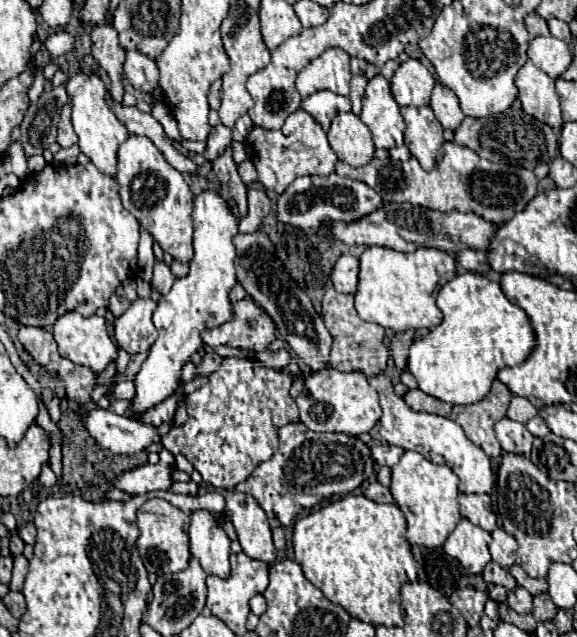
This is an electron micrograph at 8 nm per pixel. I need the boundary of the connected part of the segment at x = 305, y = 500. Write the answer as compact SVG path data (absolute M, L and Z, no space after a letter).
M299 421L279 429L277 453L259 463L257 469L235 487L235 491L255 497L265 511L273 511L283 527L289 527L297 515L313 509L321 499L353 493L365 479L369 479L369 475L373 475L373 471L371 449L367 443L347 433L315 433Z

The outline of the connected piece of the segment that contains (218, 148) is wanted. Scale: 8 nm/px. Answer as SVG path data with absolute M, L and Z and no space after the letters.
M219 123L217 127L211 129L209 137L207 137L207 147L205 147L205 153L203 157L207 161L215 161L221 153L225 153L227 147L231 147L231 129L225 127L223 123Z

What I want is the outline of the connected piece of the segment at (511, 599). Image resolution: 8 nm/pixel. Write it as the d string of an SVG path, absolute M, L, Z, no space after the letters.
M517 587L515 591L509 591L507 593L507 603L509 603L509 607L511 609L515 609L517 613L529 613L531 611L531 607L533 607L533 597L531 597L531 593L527 591L527 589L523 589L523 587Z

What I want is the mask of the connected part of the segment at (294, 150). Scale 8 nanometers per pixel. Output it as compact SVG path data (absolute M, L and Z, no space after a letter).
M297 109L285 119L283 129L279 131L269 131L263 127L253 127L251 133L247 135L245 141L245 151L253 165L257 167L259 173L259 183L277 195L281 195L295 177L301 175L329 175L335 171L337 165L337 155L329 147L327 133L307 115L307 111Z

